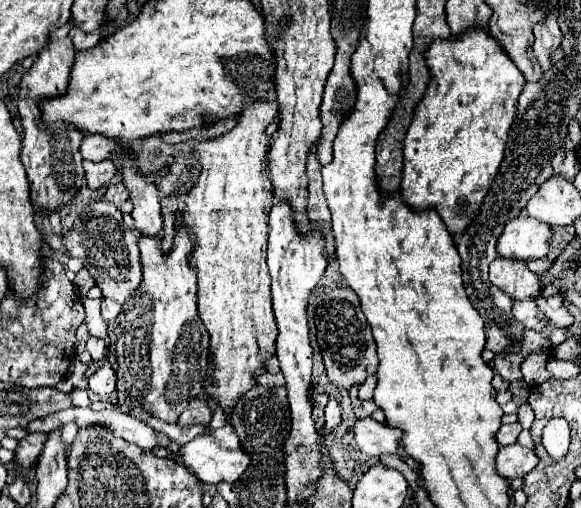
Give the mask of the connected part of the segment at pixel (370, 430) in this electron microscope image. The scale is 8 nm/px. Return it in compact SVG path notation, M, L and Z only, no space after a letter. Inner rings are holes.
M371 417L357 419L353 425L353 433L357 447L369 457L379 457L383 453L397 453L403 435L401 429L381 425Z

